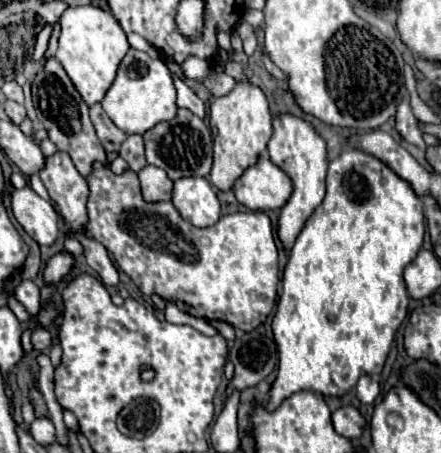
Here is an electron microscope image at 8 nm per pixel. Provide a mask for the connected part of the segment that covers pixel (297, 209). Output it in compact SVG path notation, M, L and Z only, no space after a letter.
M281 114L273 120L273 136L267 144L267 152L271 156L271 162L279 166L293 182L293 194L279 210L279 224L277 224L277 236L283 242L285 250L289 250L297 234L303 230L305 222L309 220L309 216L315 212L315 208L321 204L325 196L327 150L323 138L313 130L309 122L299 120L291 114Z

